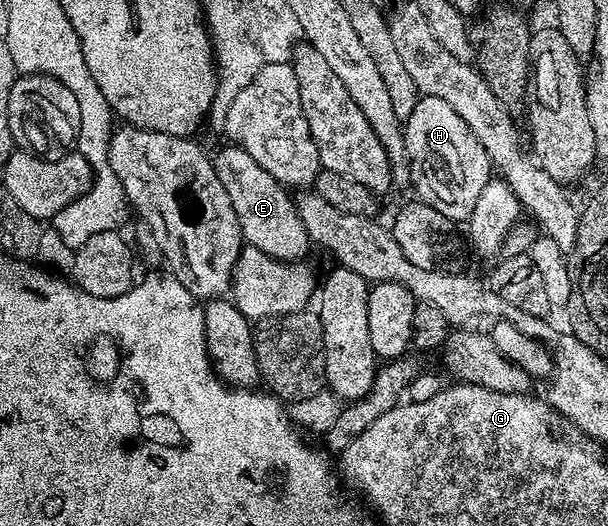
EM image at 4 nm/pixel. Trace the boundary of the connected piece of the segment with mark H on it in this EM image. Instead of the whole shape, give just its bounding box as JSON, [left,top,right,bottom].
[403,95,491,223]

